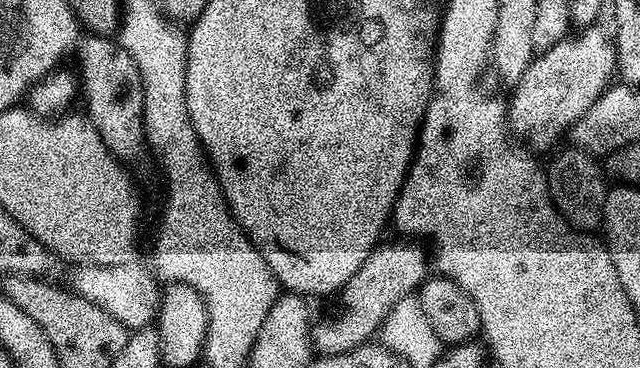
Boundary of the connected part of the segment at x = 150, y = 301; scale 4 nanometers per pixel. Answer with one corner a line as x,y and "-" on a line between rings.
127,260
121,266
78,265
82,266
76,267
70,274
69,289
84,300
104,308
104,312
120,320
127,331
139,330
157,319
163,287
158,286
159,279
149,269
146,271
144,267
137,266
134,260

